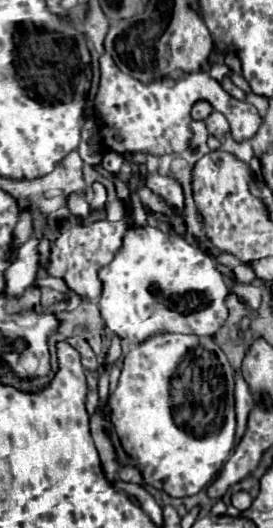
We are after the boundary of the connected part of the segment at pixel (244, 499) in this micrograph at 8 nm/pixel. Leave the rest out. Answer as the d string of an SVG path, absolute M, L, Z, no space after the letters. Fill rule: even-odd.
M238 491L238 493L232 495L232 505L234 505L238 511L246 511L250 503L252 503L252 497L250 497L250 493L246 493L246 491Z

